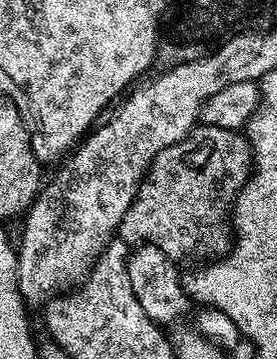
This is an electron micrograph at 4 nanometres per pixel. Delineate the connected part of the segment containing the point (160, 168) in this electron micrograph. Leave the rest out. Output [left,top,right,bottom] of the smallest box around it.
[119,128,252,262]

